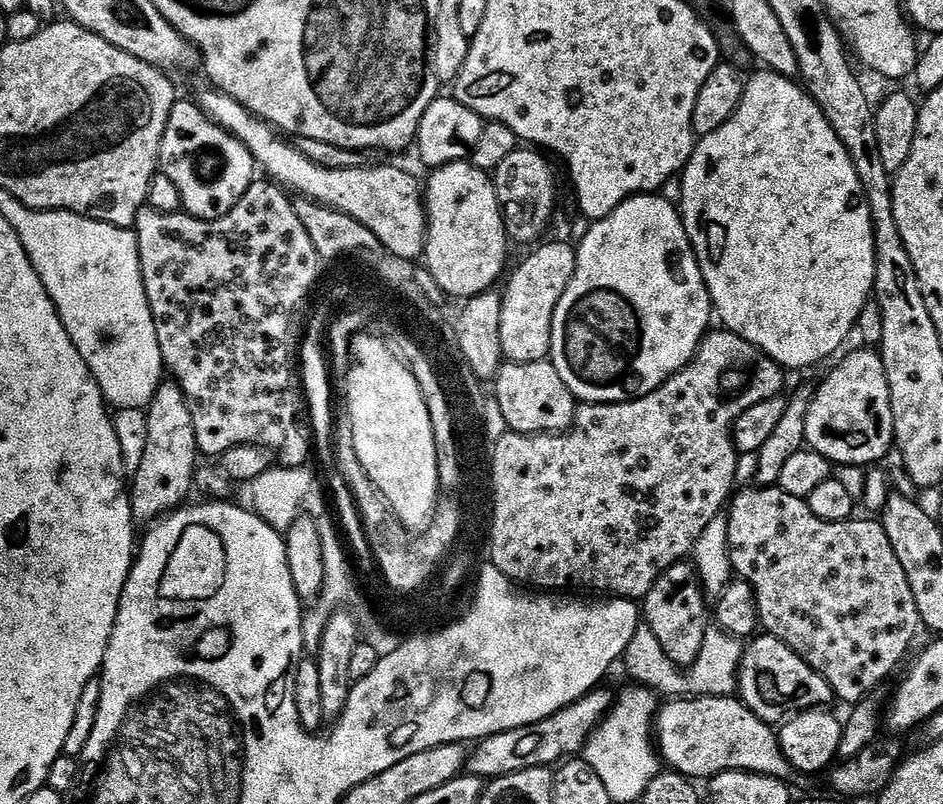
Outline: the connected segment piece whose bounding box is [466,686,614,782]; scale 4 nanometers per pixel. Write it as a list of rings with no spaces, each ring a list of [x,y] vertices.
[[[597,686],[585,691],[574,703],[563,705],[546,718],[531,721],[526,726],[497,730],[495,734],[487,736],[475,745],[476,752],[474,748],[466,765],[467,775],[478,776],[491,782],[499,776],[509,776],[522,770],[559,765],[583,753],[584,745],[600,727],[601,720],[608,715],[613,703],[613,693],[608,693],[604,686]]]

